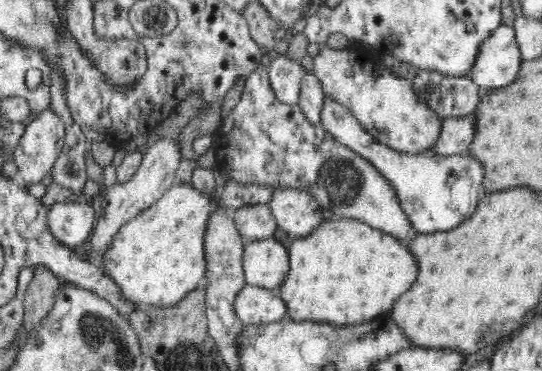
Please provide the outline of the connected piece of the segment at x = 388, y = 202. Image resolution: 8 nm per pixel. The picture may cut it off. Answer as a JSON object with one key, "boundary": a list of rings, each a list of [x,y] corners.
{"boundary":[[[267,65],[258,68],[246,80],[246,86],[240,101],[220,126],[222,144],[226,150],[226,163],[223,168],[230,179],[236,183],[266,184],[278,189],[302,189],[312,192],[320,200],[322,208],[333,210],[336,216],[358,218],[374,228],[386,230],[395,236],[409,241],[414,235],[404,219],[404,213],[397,205],[392,187],[376,173],[376,169],[360,158],[347,146],[340,144],[332,133],[329,133],[322,122],[315,124],[303,113],[299,104],[286,105],[280,102],[276,91],[270,84]]]}

